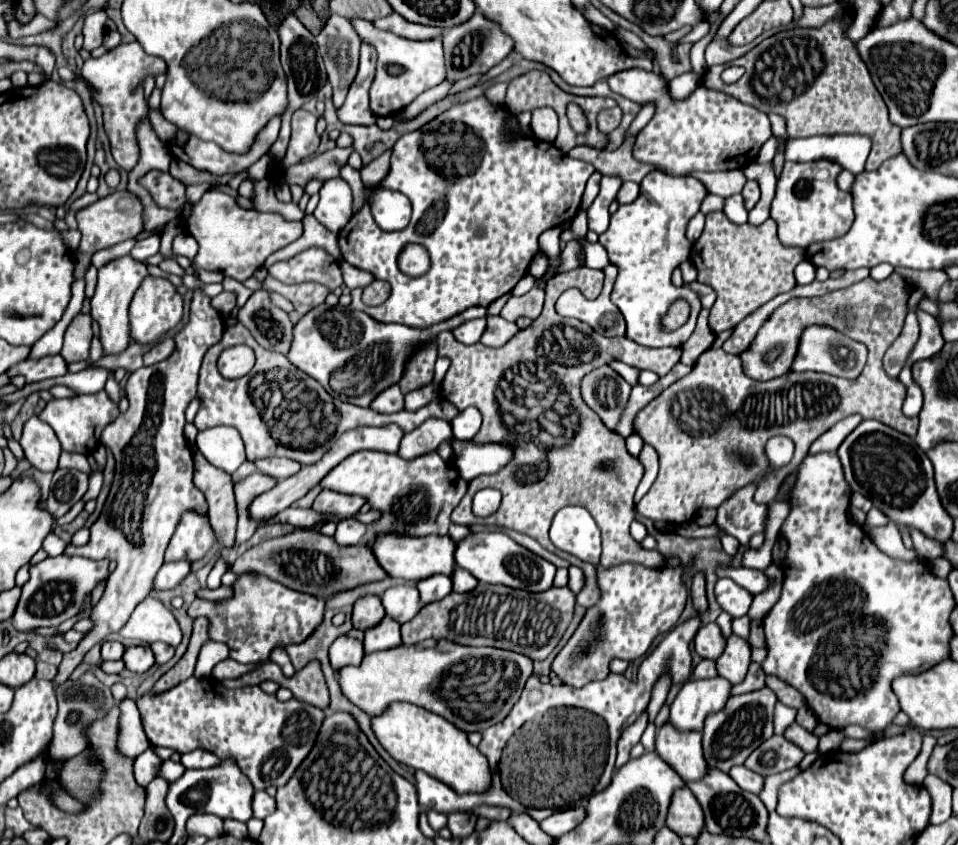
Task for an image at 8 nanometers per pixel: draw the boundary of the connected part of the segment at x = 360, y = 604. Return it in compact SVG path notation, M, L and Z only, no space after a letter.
M368 595L356 601L354 613L352 613L352 625L354 629L372 629L372 625L378 625L384 619L384 607L380 603L380 597Z

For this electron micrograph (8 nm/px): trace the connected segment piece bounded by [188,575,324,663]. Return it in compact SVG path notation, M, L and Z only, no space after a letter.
M264 575L242 577L234 583L234 597L212 603L206 599L196 599L190 609L190 617L196 619L206 615L210 619L212 641L222 641L230 647L230 657L240 663L268 661L268 655L278 645L302 643L322 621L324 599L292 591Z

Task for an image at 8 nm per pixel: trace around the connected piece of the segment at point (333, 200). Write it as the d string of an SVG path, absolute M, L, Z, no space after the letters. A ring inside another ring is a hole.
M328 179L320 189L320 203L314 217L332 233L338 233L352 215L350 185L342 179Z

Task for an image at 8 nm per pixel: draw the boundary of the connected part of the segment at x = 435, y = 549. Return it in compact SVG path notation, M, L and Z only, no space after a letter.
M380 535L372 545L378 563L388 571L390 577L400 577L406 581L420 581L432 575L452 575L456 569L456 541L448 535L428 535L428 537L396 537L396 535Z

